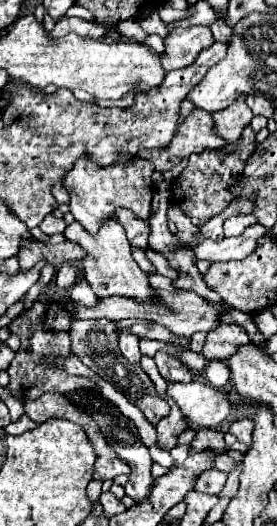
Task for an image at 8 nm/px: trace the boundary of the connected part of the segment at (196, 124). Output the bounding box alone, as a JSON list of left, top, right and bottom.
[142,110,226,172]

